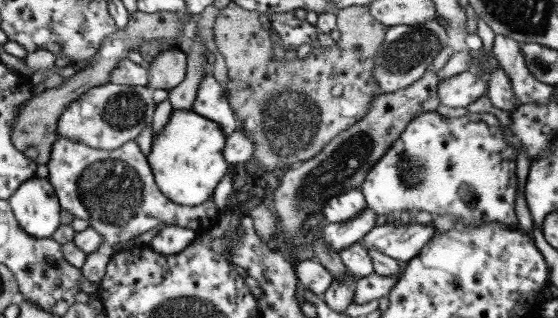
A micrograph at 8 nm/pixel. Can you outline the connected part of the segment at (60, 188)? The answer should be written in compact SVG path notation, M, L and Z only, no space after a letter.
M57 136L52 144L51 158L45 166L48 170L46 179L54 188L60 209L85 220L89 227L101 235L101 244L86 254L78 268L87 282L98 283L102 279L113 253L113 244L133 239L160 224L199 232L215 224L222 214L215 208L212 196L195 206L175 204L165 198L156 187L146 156L139 151L135 141L123 143L113 150L101 150Z

